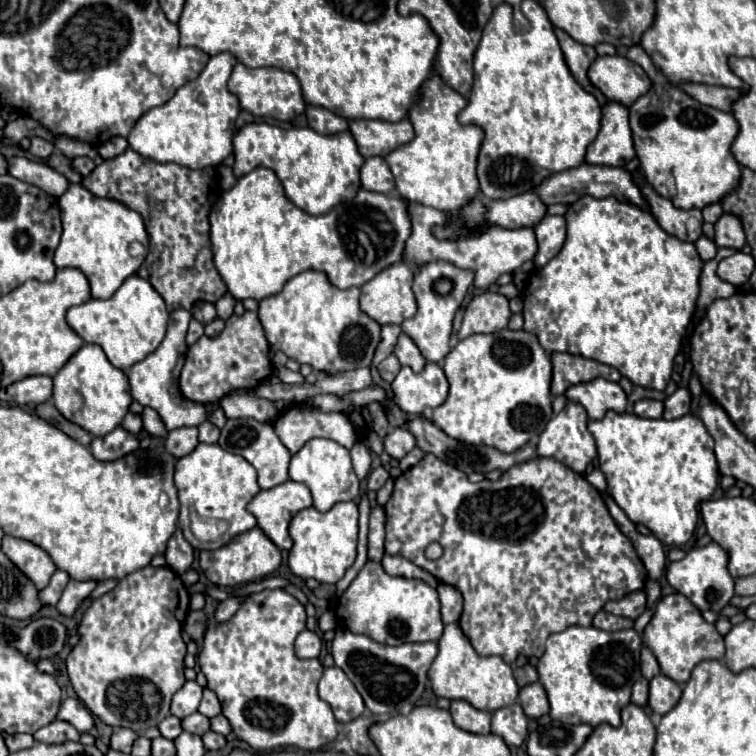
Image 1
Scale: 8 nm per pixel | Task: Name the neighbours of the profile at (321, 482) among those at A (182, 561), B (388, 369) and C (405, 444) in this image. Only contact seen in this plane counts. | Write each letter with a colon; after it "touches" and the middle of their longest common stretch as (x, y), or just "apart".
A: apart
B: apart
C: apart

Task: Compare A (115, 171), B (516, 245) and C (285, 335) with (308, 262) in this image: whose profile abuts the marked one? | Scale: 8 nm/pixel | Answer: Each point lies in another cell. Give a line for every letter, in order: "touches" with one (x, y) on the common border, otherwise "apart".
A: touches (210, 246)
B: touches (410, 229)
C: touches (313, 270)

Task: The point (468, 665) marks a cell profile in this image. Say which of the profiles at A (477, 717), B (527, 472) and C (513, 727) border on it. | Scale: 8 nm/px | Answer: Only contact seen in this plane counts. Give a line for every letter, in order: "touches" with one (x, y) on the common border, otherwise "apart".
A: touches (471, 705)
B: touches (475, 649)
C: touches (504, 706)

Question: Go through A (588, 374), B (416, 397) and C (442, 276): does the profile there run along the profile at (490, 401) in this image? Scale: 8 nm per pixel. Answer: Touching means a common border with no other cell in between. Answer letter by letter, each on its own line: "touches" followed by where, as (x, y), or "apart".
A: touches (551, 375)
B: touches (448, 387)
C: touches (446, 354)

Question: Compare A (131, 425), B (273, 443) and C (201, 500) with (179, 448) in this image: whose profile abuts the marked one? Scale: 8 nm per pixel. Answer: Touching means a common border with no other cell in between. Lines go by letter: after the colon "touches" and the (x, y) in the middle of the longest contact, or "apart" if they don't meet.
A: apart
B: apart
C: touches (188, 452)

